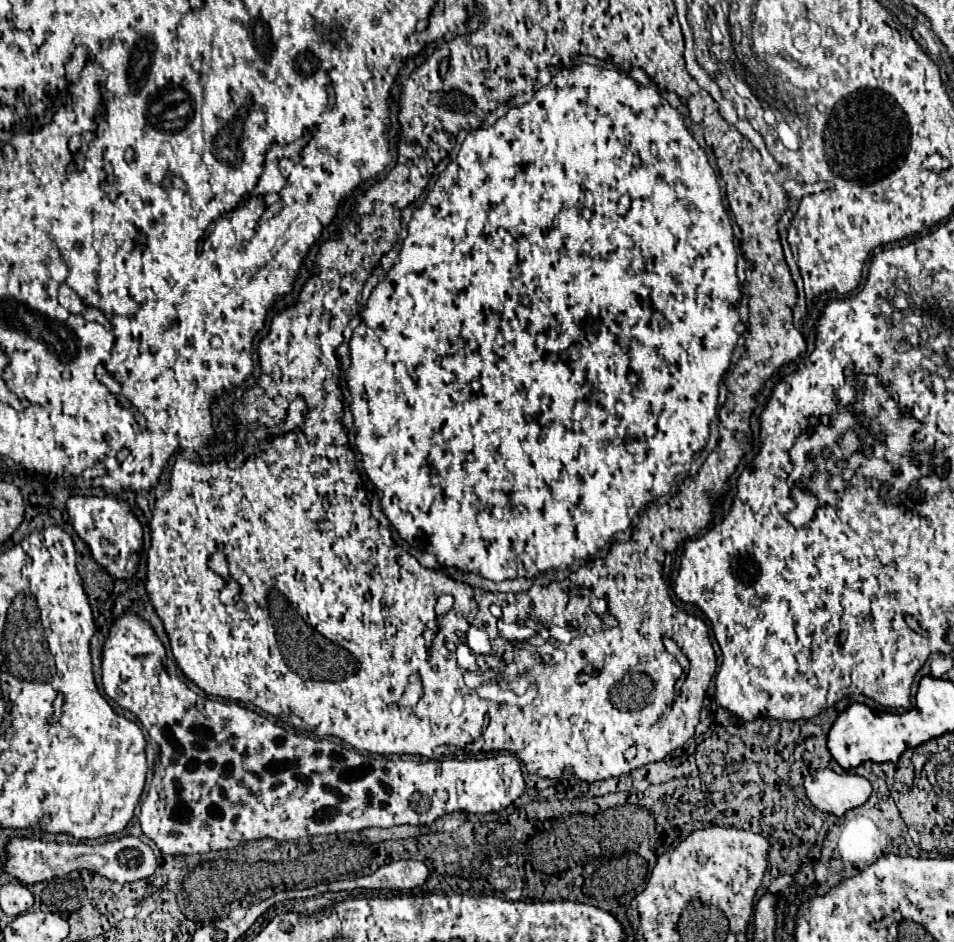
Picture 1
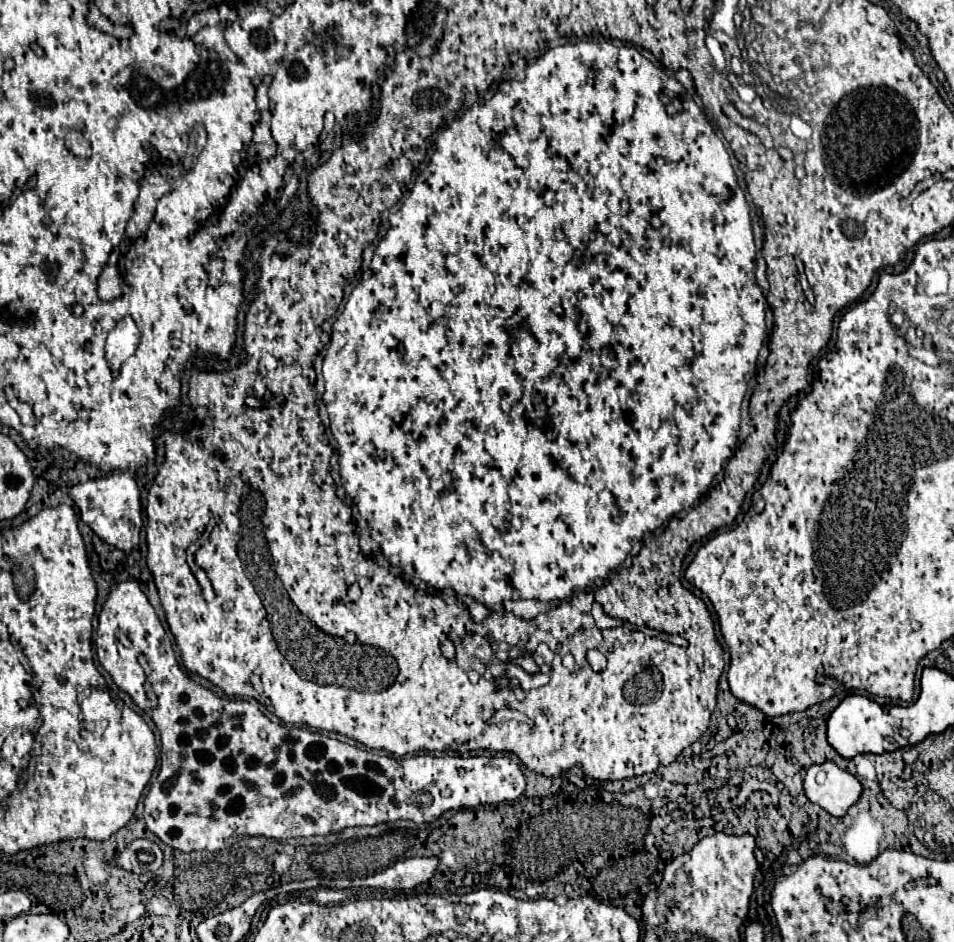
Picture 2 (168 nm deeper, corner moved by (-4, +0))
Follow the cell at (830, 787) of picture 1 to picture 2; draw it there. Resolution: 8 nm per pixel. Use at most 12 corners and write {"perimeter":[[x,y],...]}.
{"perimeter":[[826,761],[808,769],[804,793],[844,817],[862,795],[854,775]]}

